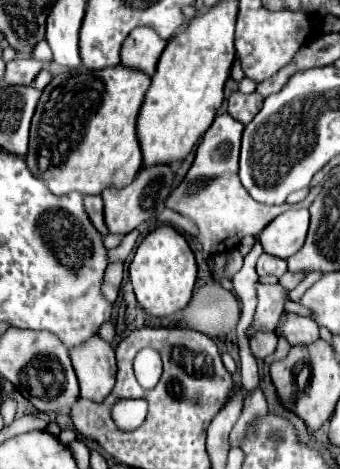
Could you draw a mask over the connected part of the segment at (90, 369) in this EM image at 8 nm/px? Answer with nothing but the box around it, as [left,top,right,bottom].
[70,337,116,403]

